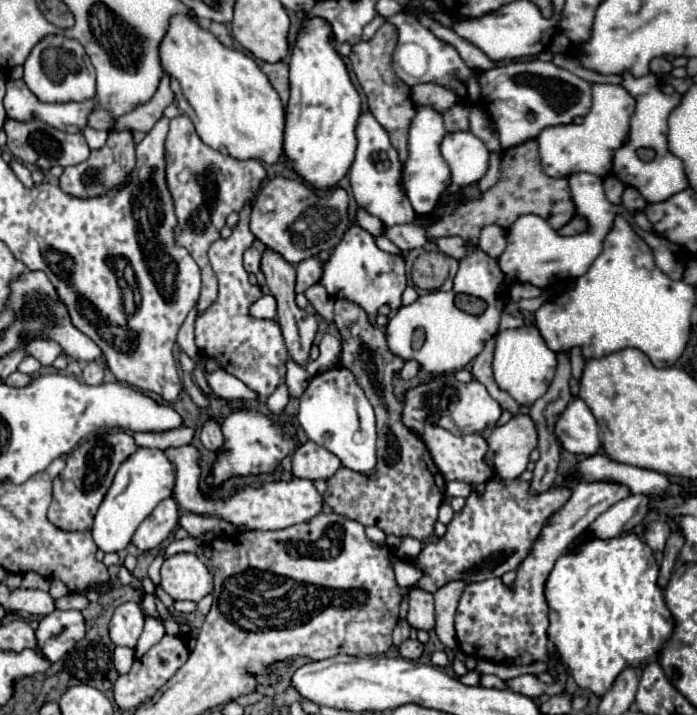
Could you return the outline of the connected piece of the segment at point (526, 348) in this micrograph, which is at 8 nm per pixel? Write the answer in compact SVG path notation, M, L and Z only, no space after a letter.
M521 326L515 330L499 332L495 344L493 372L499 388L511 394L517 400L517 404L531 406L537 398L541 398L547 392L551 378L555 376L555 366L557 366L557 356L545 346L535 326Z

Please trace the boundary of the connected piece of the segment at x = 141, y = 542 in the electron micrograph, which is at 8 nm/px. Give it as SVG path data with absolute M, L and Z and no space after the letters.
M165 498L151 512L151 516L141 522L137 532L133 534L133 544L143 552L153 550L163 540L167 540L167 536L177 528L177 522L179 522L177 504L173 498Z

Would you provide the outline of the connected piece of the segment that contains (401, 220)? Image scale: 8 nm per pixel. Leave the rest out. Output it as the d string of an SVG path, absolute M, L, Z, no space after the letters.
M367 112L361 114L359 124L357 124L357 152L355 152L355 160L351 164L349 170L349 178L351 178L351 190L353 196L357 200L357 204L367 210L369 214L377 216L385 226L395 226L395 224L407 224L407 222L419 222L419 224L433 224L439 218L455 212L455 208L463 202L467 202L465 194L459 194L459 198L455 202L439 202L435 206L435 210L429 216L419 216L415 214L411 202L407 202L407 194L403 188L403 164L397 156L397 150L391 146L387 132L383 130L383 126Z

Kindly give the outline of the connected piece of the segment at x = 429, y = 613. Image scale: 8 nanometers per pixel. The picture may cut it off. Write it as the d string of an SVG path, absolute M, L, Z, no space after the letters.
M411 586L409 590L411 590L411 594L407 594L407 598L409 598L407 620L413 628L429 632L435 626L433 594L427 594L425 590L419 590L419 586Z

